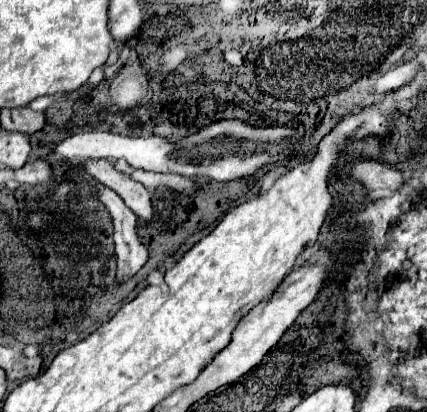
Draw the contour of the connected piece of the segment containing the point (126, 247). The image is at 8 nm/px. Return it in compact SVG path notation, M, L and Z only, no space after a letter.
M98 184L96 188L98 188L98 200L106 206L106 210L114 220L114 244L116 244L116 260L118 260L116 280L126 282L146 264L148 248L140 244L136 236L138 218L124 204L124 200L110 188L104 188L104 184Z

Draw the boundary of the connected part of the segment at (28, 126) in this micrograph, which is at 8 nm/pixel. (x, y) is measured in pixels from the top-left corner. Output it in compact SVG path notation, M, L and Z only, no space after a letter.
M28 106L20 108L4 108L2 110L2 128L10 132L24 132L24 134L34 134L42 130L46 122L44 112L34 112Z

